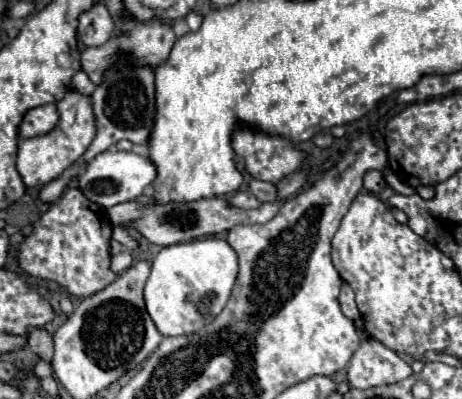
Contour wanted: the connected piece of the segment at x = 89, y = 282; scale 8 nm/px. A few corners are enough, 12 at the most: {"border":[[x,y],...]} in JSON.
{"border":[[68,189],[20,245],[28,275],[88,297],[110,271],[106,209]]}

